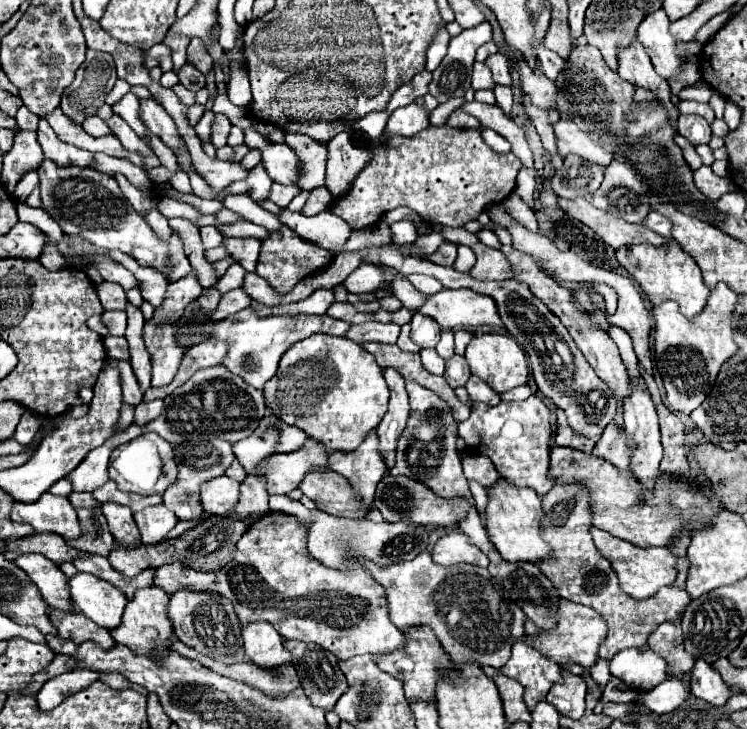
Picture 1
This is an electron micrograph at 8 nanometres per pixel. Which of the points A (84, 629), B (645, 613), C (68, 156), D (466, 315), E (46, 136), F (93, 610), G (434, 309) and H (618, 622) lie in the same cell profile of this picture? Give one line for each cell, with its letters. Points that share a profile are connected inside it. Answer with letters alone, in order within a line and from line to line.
A
B H
C E
D G
F

